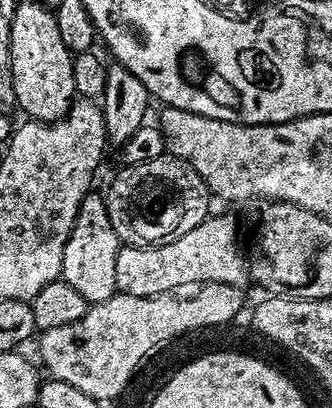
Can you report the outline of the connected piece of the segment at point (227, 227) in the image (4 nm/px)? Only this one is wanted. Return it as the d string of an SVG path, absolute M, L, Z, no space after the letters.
M206 217L199 227L191 227L187 235L179 235L171 241L155 245L122 244L119 255L115 259L115 283L118 293L154 297L163 291L171 291L175 287L183 287L183 283L227 283L238 287L244 286L244 281L250 280L251 274L247 257L241 254L241 245L237 242L237 225L229 217Z

